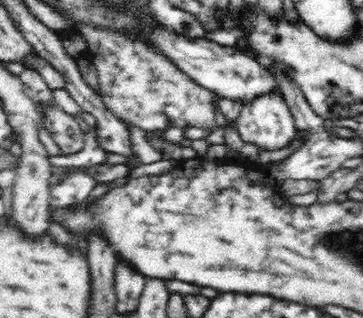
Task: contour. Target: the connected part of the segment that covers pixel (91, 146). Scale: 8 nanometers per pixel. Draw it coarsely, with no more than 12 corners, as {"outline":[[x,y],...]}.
{"outline":[[95,127],[84,133],[76,154],[48,156],[54,169],[103,164],[107,152],[98,144]]}

